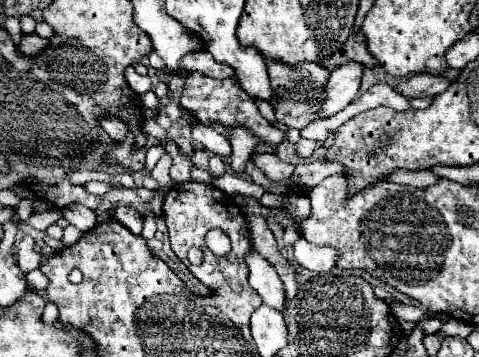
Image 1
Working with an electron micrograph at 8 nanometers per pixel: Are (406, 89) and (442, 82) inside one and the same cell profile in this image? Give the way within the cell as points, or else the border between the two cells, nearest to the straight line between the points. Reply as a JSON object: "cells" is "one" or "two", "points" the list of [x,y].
{"cells":"one","points":[[428,82]]}

